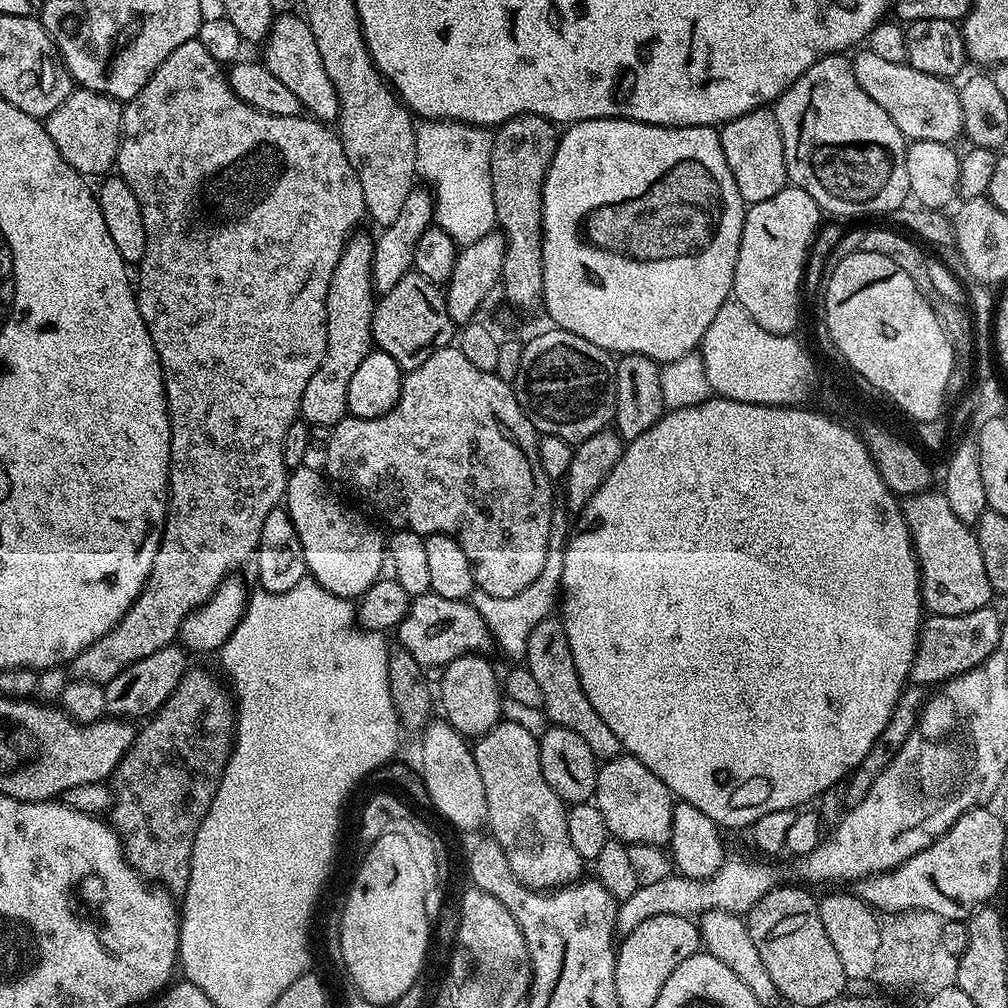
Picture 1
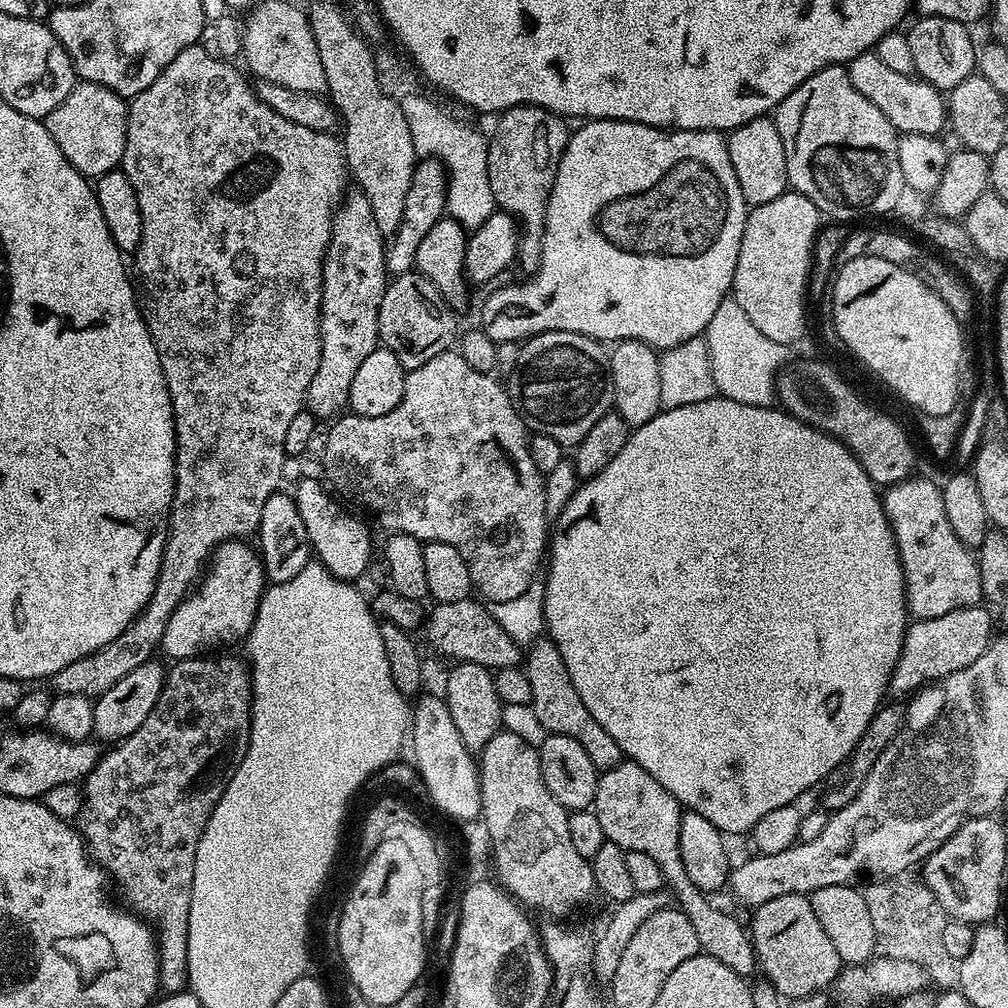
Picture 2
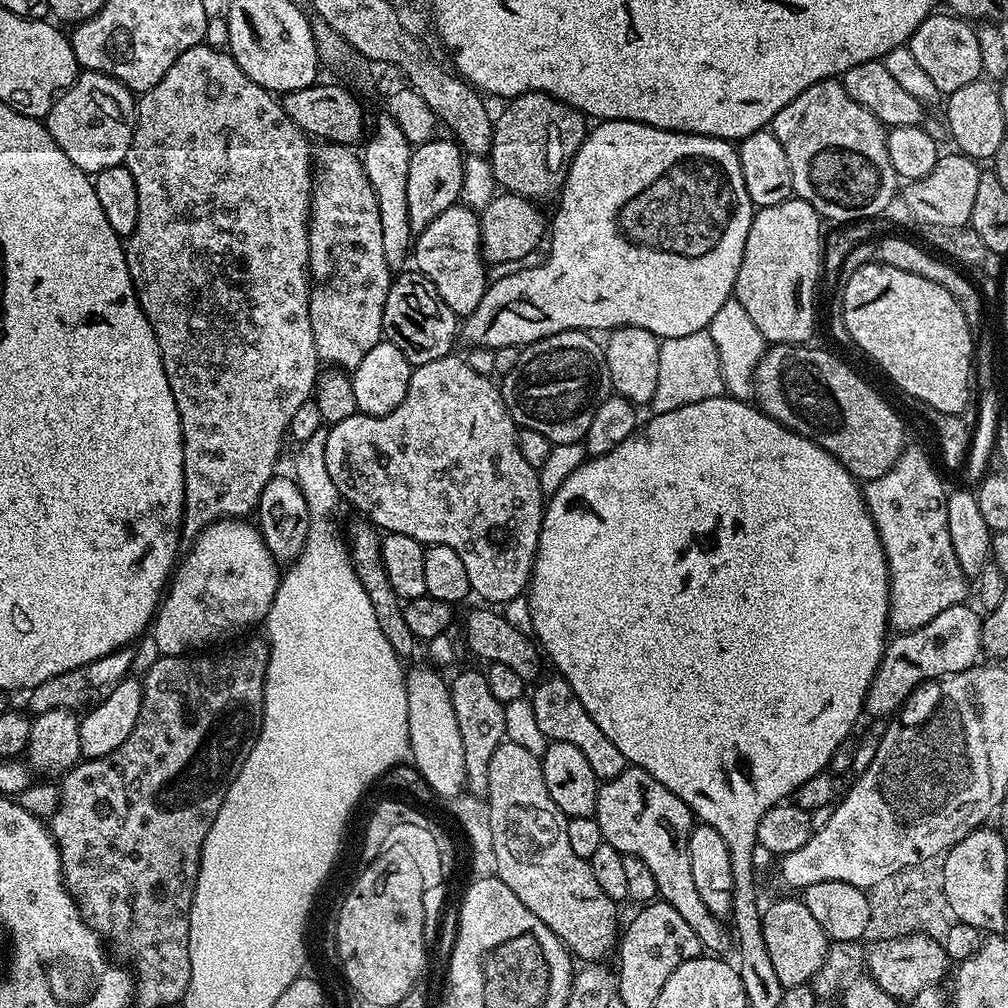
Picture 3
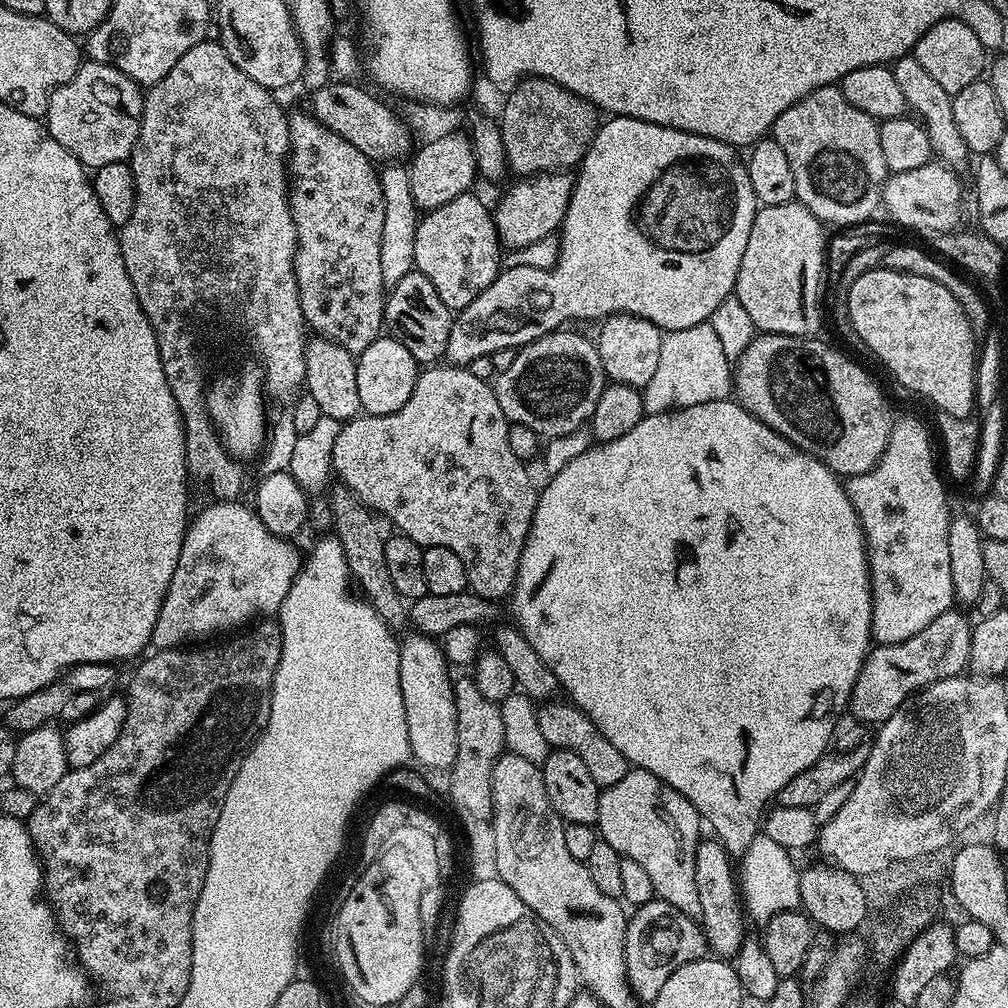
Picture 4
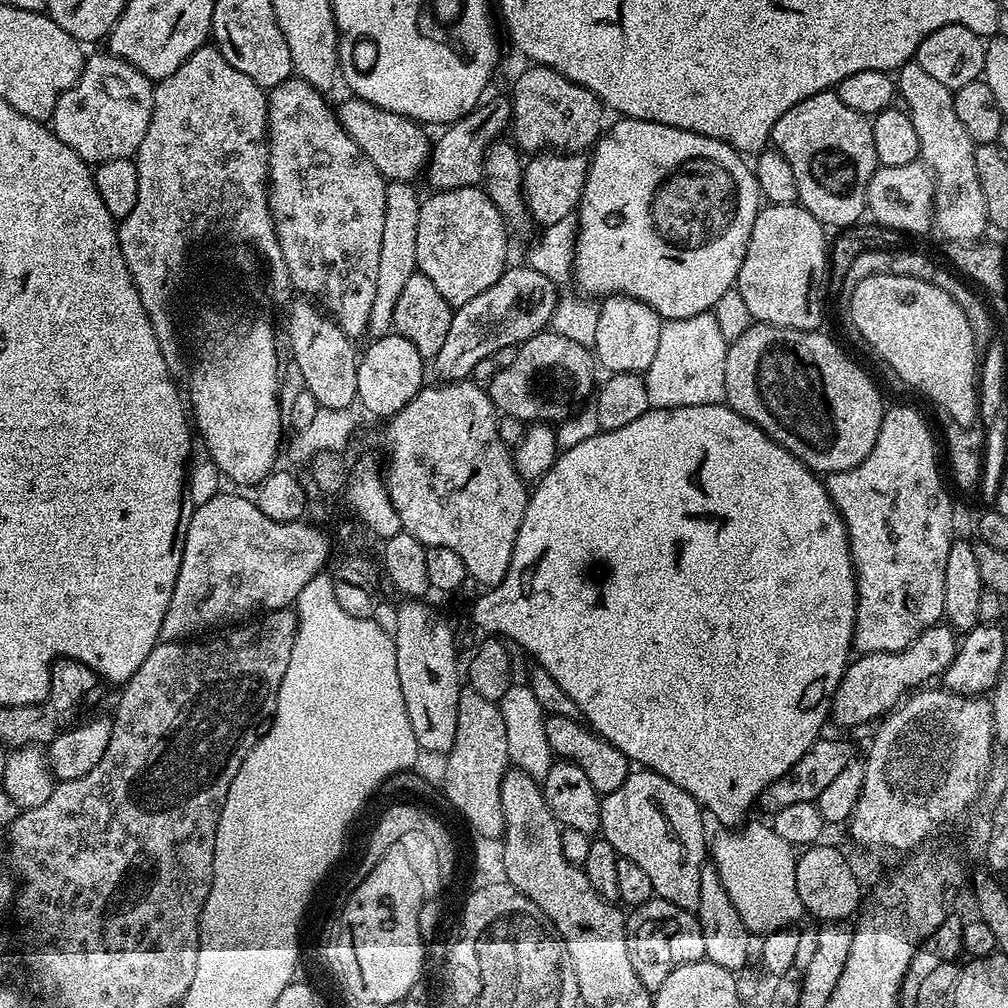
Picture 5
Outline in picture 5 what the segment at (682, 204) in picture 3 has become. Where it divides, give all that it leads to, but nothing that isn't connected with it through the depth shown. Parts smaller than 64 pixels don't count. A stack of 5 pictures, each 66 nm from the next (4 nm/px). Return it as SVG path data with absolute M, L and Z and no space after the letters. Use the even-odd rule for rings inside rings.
M617 119L617 124L607 129L596 141L588 160L588 177L582 190L577 220L576 253L573 256L572 271L574 284L581 288L588 298L607 298L610 296L629 296L646 302L664 320L694 318L694 314L712 312L718 298L730 290L738 278L742 258L746 258L746 246L750 242L750 230L754 230L754 218L760 213L762 197L756 181L756 173L743 155L728 144L714 138L706 138L697 132L683 132L658 122L649 120ZM509 267L490 290L478 294L478 298L470 298L470 302L453 311L446 342L434 357L441 381L467 380L479 359L492 357L502 346L521 345L549 327L558 301L557 285L536 272L523 271Z

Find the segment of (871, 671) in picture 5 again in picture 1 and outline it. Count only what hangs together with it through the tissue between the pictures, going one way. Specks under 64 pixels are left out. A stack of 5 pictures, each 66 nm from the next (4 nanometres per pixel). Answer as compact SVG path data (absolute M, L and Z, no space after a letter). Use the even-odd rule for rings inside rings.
M992 606L979 608L961 616L929 615L920 630L920 643L916 663L912 665L911 683L939 686L990 658L992 651L1000 645L1002 623L1002 617L994 609Z

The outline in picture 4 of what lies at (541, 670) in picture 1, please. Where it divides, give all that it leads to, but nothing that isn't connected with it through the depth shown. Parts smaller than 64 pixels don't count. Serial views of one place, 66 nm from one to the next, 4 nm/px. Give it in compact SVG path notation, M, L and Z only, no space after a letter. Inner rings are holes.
M560 698L551 699L541 703L536 708L536 714L538 727L542 730L549 749L565 748L578 754L578 758L582 758L582 763L590 769L590 778L594 778L594 782L600 789L614 786L614 782L626 778L630 770L626 757L611 744L610 738L606 738L606 734L602 734L602 730L598 730L598 726L594 726L594 722L590 722L585 712L575 704L565 702Z

